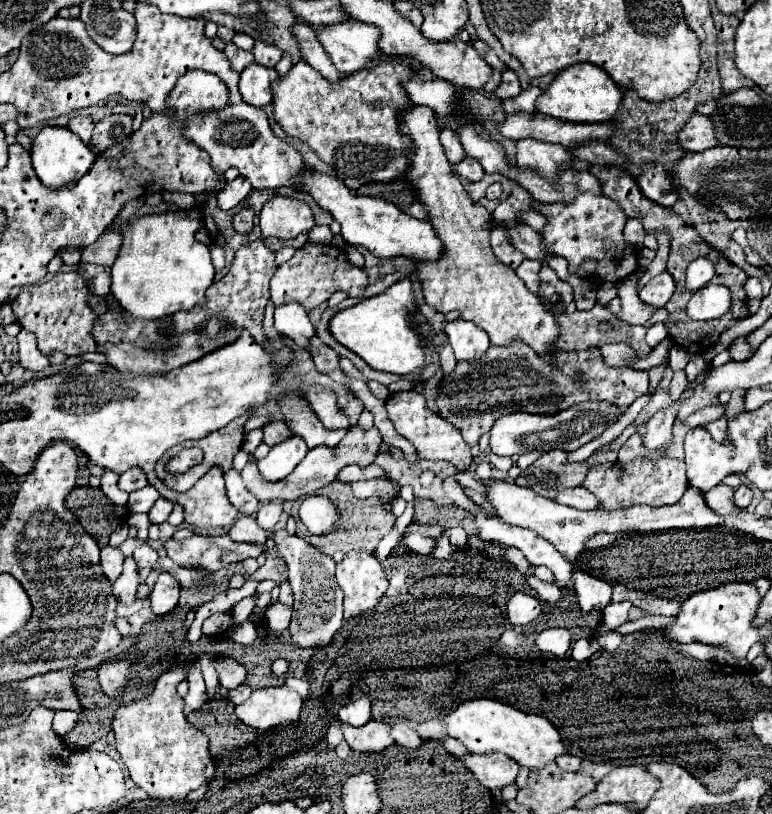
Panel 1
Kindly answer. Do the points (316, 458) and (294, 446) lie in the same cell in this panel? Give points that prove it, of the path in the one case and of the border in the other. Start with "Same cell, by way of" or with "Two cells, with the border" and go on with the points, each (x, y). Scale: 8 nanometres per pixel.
Two cells, with the border (256, 462), (264, 480), (283, 480), (304, 459), (309, 449)

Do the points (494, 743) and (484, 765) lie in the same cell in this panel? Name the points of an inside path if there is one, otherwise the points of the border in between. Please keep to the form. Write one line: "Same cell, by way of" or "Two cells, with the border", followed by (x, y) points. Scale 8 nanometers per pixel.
Two cells, with the border (471, 754), (477, 754), (482, 756), (504, 755), (508, 756), (508, 758), (512, 758), (512, 760), (515, 760), (521, 766)

